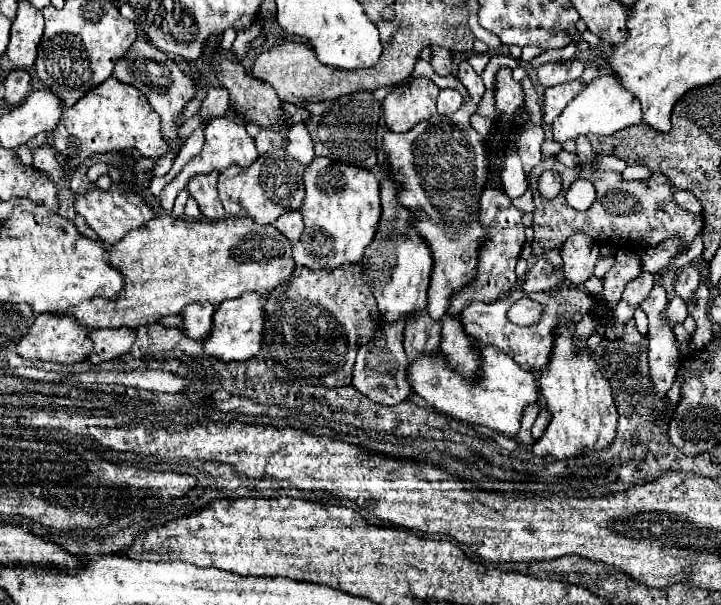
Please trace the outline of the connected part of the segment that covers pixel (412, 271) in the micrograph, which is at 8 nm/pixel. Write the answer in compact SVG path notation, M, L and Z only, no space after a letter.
M384 174L380 182L380 198L382 198L382 218L378 224L376 240L368 246L364 254L362 272L364 282L372 288L376 296L376 304L384 322L394 324L400 318L408 320L426 308L432 252L428 252L428 244L424 244L424 240L420 240L416 232L412 232L412 226L408 224L408 212L404 212L404 208L396 204L396 184L388 180L388 174Z

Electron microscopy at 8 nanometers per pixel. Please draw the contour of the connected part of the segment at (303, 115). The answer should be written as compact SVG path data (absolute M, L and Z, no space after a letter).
M284 104L284 110L288 112L288 118L292 118L292 120L288 120L290 126L296 124L296 122L306 122L310 118L310 112L306 108L302 108L302 106L300 108L294 108L292 104Z

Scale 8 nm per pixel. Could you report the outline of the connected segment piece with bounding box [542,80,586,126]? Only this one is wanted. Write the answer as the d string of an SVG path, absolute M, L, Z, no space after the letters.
M572 80L560 86L552 86L546 88L542 94L542 124L550 126L554 122L554 118L562 112L562 108L584 88L586 84L582 84L582 80Z

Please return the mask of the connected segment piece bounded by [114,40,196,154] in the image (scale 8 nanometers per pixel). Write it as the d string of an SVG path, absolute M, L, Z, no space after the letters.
M138 40L136 44L132 44L132 48L128 50L128 58L118 60L118 64L114 68L114 76L124 84L136 86L148 98L150 106L160 114L160 120L162 120L160 130L162 130L162 138L168 142L168 150L178 154L184 142L178 136L180 126L176 124L176 118L186 108L186 104L196 96L194 80L174 60L168 60L168 56L164 52L160 52L158 48L154 48L152 44L148 44L144 40Z

